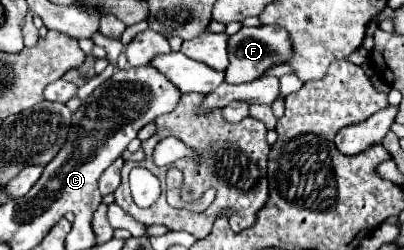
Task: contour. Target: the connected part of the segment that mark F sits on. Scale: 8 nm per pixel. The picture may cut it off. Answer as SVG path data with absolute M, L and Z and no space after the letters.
M279 25L243 27L229 37L229 67L225 71L227 83L247 83L259 79L267 69L291 59L291 37Z

